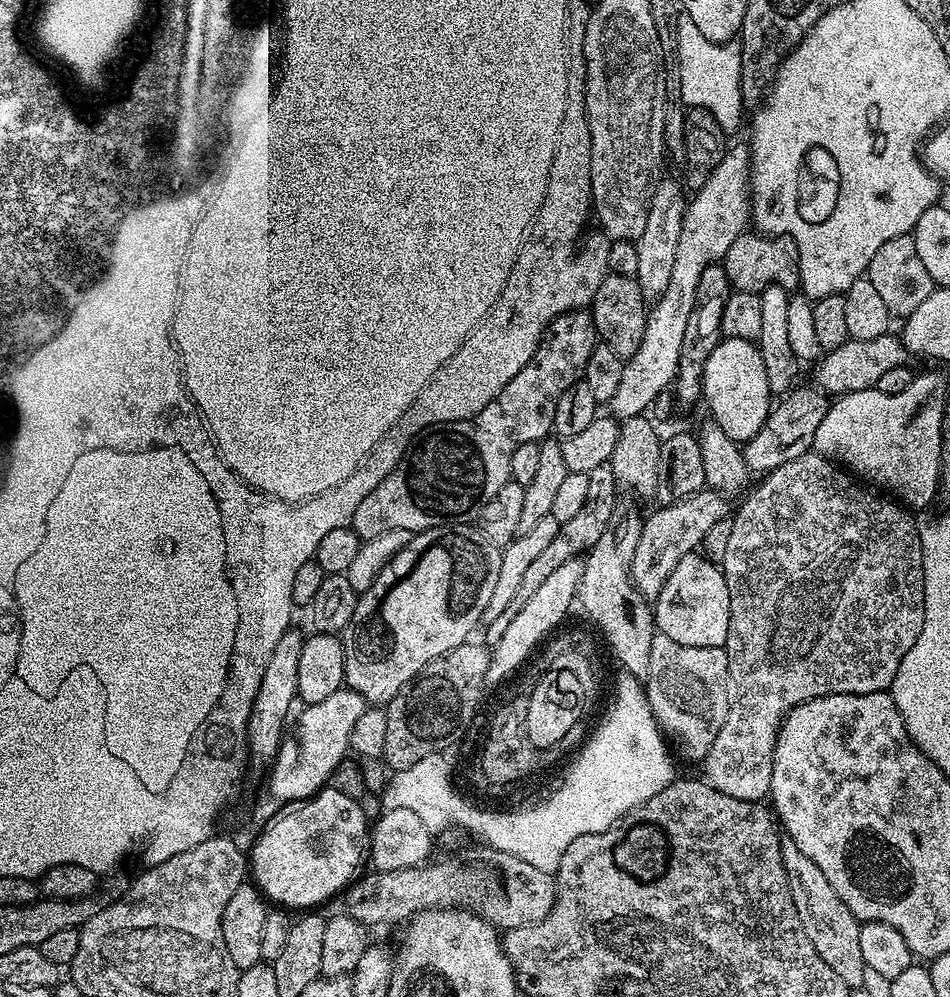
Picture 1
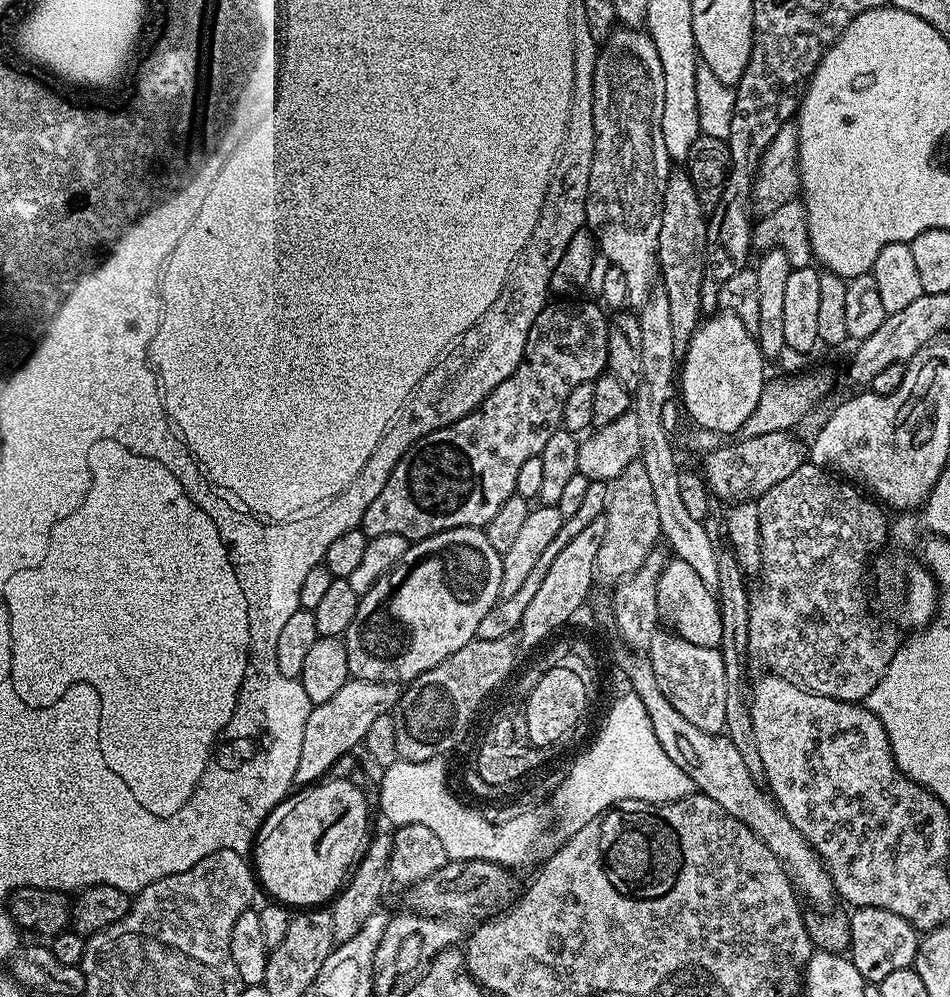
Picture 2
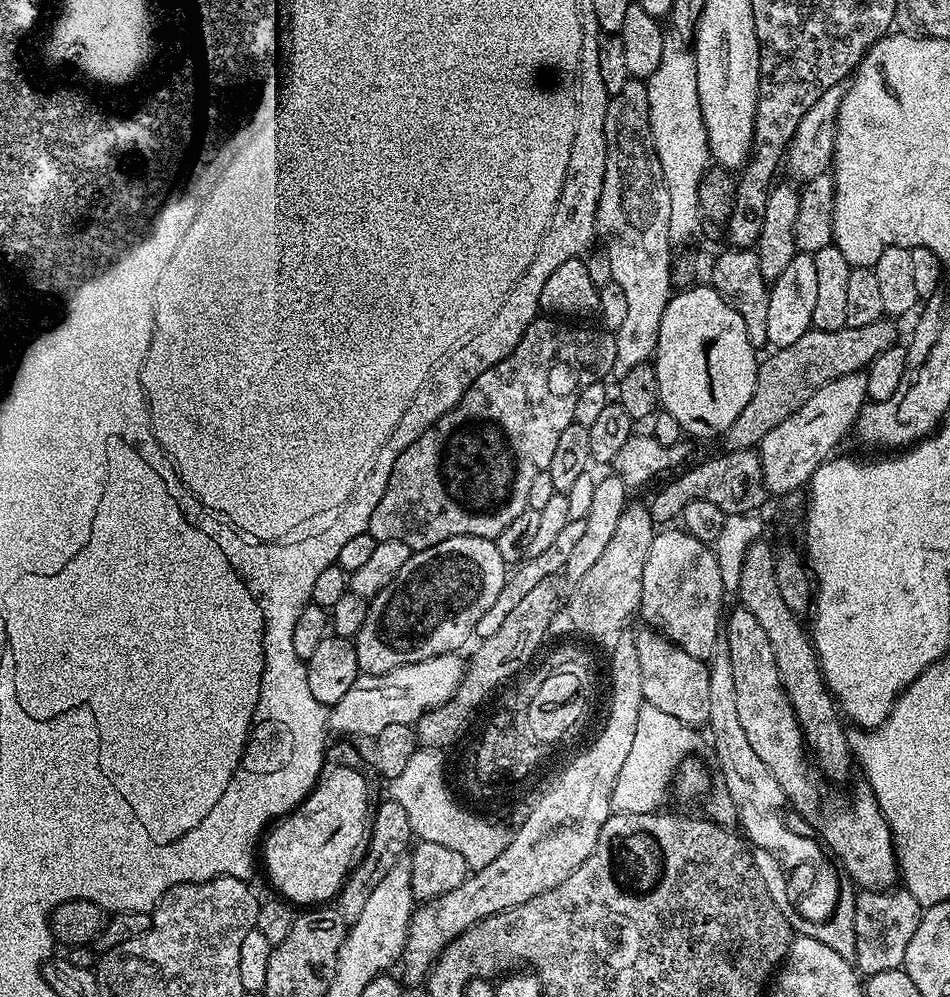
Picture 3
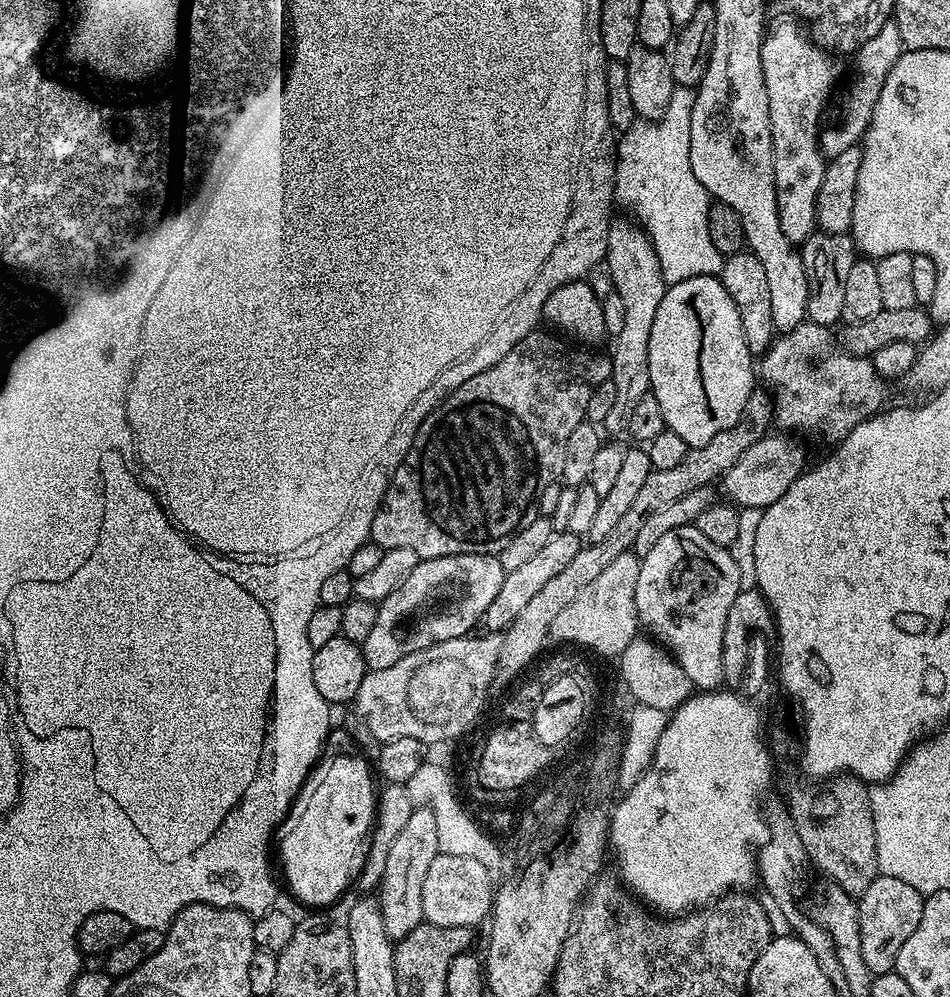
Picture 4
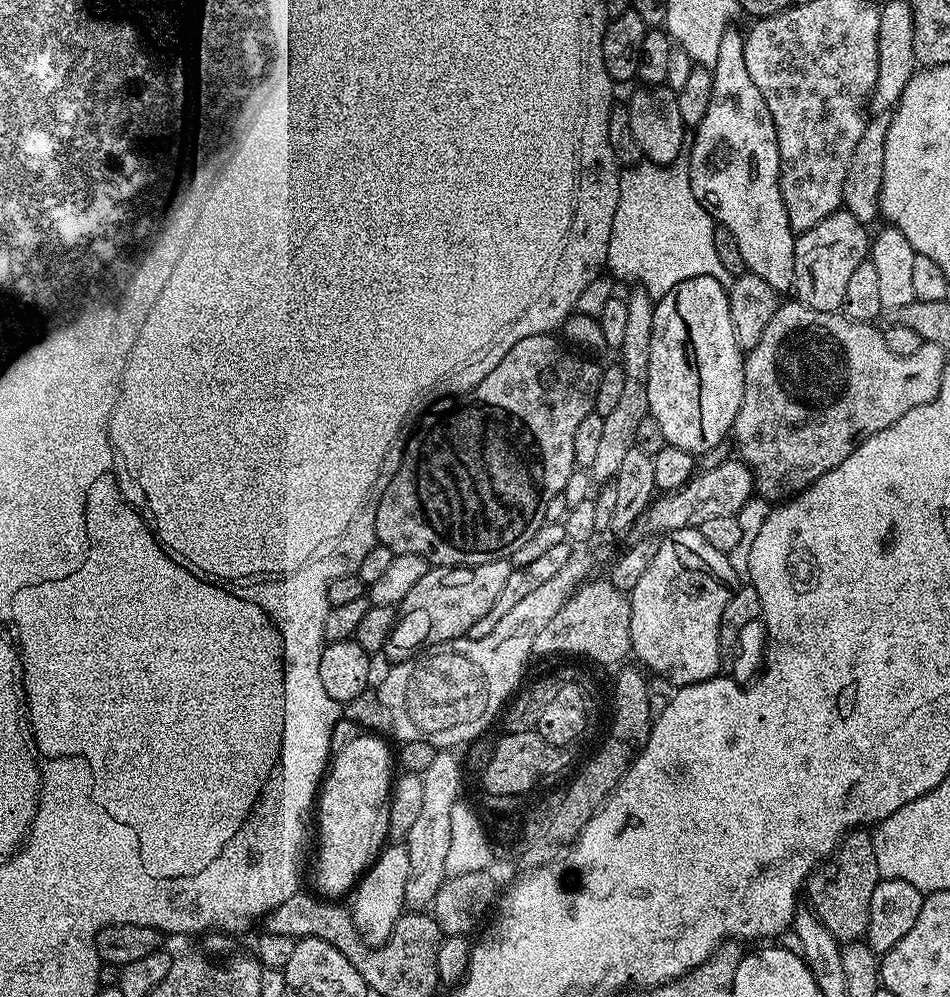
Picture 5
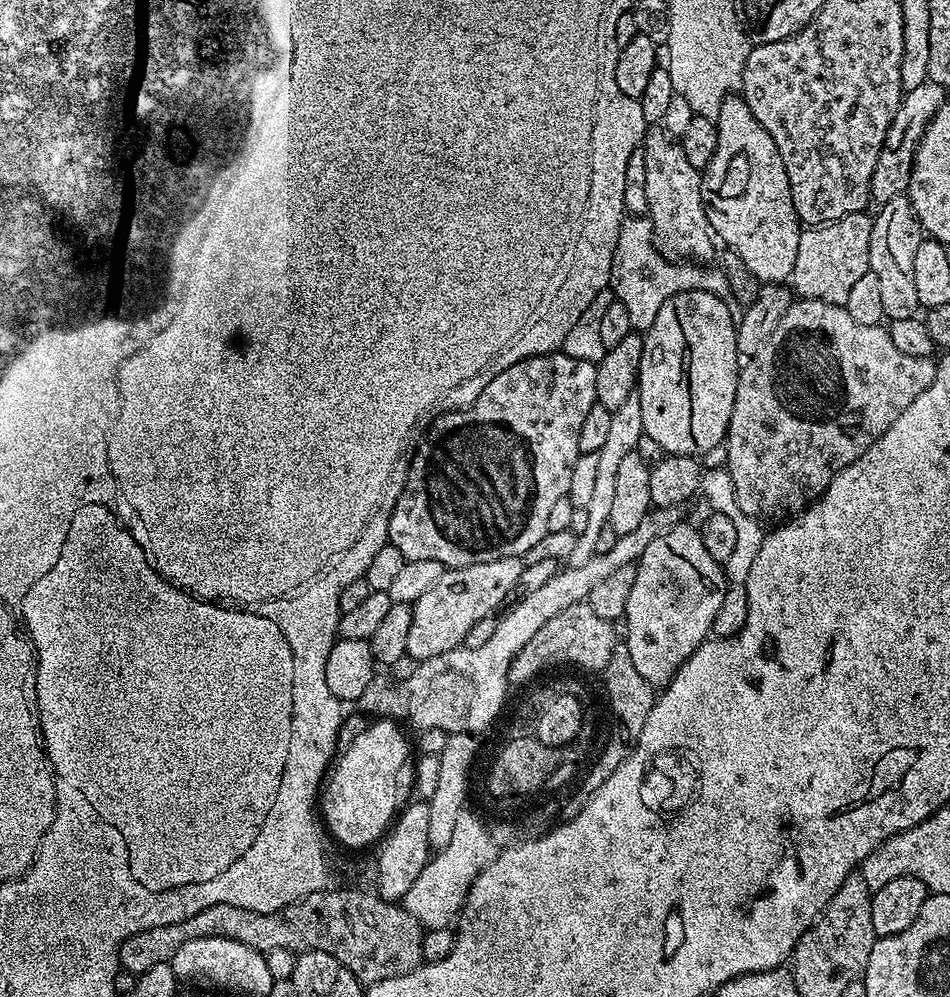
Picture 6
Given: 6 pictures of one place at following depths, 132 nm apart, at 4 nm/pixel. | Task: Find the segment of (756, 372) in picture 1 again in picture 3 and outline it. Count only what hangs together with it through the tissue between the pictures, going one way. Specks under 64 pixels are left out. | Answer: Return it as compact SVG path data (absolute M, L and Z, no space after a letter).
M707 283L700 284L697 288L693 286L685 287L685 292L677 291L669 300L666 310L662 314L662 322L658 326L658 342L656 343L656 351L654 353L654 367L656 377L658 378L658 390L660 391L660 403L663 411L669 412L674 416L678 426L683 429L689 436L720 436L723 437L727 433L728 428L738 418L738 414L742 414L742 410L746 410L746 402L750 402L750 394L754 394L754 382L756 381L756 370L758 367L757 349L750 346L750 338L746 338L746 322L742 322L738 310L734 310L728 305L718 293L716 289Z

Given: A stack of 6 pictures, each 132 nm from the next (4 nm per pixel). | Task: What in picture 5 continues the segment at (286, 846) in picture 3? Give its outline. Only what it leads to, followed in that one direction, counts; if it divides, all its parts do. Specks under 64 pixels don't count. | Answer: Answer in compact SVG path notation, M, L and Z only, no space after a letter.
M362 734L331 757L322 777L318 803L314 808L316 828L320 831L320 845L316 848L316 888L324 898L340 898L343 892L351 893L369 864L379 853L388 834L388 801L392 798L394 783L394 752L388 749L386 739L376 734Z

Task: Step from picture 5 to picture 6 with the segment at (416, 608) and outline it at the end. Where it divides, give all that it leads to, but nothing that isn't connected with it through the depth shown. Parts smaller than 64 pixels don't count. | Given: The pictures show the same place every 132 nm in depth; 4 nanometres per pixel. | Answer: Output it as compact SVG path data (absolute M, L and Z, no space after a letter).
M511 556L444 571L442 578L438 578L438 582L434 582L434 586L412 605L410 631L406 637L407 659L419 662L438 658L438 654L446 654L446 650L461 647L470 629L482 622L482 618L493 615L497 611L495 608L512 591L517 591L524 566L521 557Z

